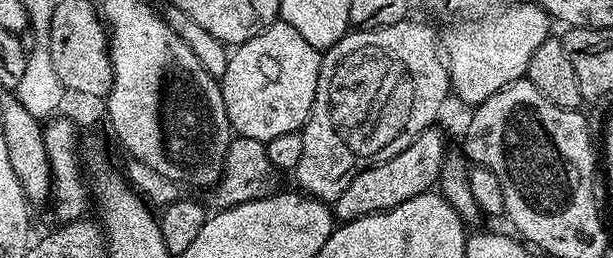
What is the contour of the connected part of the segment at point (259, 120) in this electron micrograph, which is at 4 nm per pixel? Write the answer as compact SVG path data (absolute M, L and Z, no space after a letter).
M277 22L245 44L231 49L225 73L218 78L222 102L236 136L267 141L303 129L318 90L321 49L310 46L298 30Z

